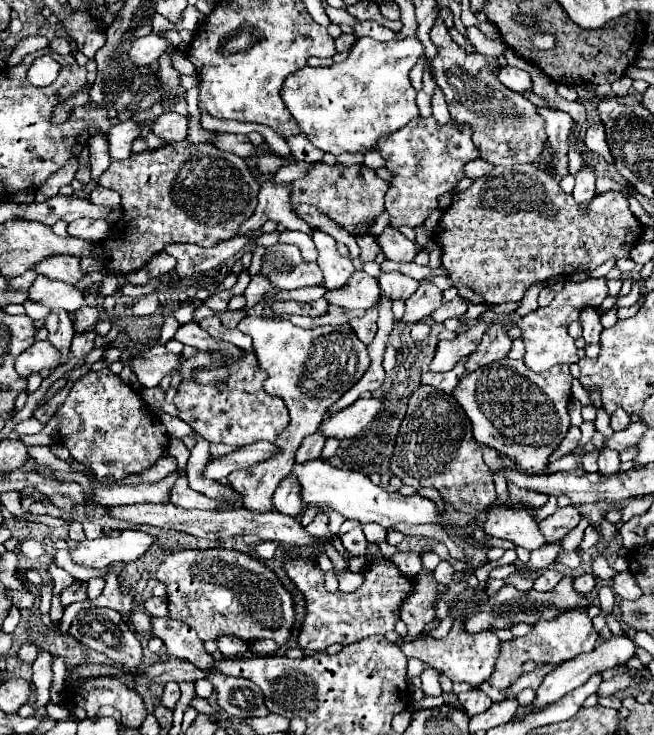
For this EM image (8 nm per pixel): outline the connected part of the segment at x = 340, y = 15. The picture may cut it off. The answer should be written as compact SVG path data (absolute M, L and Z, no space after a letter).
M325 6L325 12L327 12L327 16L331 18L331 22L333 24L347 24L347 26L357 26L359 24L359 20L355 18L355 16L351 16L351 14L347 14L345 10L337 10L337 8L331 8L331 6Z

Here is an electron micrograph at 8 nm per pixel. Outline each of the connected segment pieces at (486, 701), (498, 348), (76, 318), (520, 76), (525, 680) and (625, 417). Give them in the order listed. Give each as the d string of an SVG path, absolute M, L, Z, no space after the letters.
M473 688L469 692L461 692L459 694L459 702L461 702L461 706L465 708L465 712L469 716L485 712L493 704L491 698L487 698L487 694L483 690L479 690L479 688Z
M491 326L491 330L487 330L483 334L477 350L467 356L465 372L471 374L479 366L487 366L487 364L491 364L495 360L505 358L509 350L511 350L511 338L507 336L507 328L503 328L503 326Z
M83 306L75 312L71 312L71 322L73 322L73 328L75 328L75 334L79 332L85 332L89 330L91 326L95 326L99 322L99 310L95 306Z
M503 66L499 72L499 82L503 86L507 86L513 92L523 92L523 90L531 90L531 78L527 72L515 68L515 66Z
M537 666L531 674L525 674L525 676L521 676L519 678L519 682L515 682L515 684L511 684L509 686L509 690L507 690L507 698L517 698L517 694L521 692L521 690L525 690L525 688L531 688L531 690L537 690L539 688L539 684L541 684L541 680L545 678L545 674L547 672L551 672L555 666Z
M617 410L613 416L611 416L611 428L621 432L621 430L627 430L627 426L631 424L631 416L625 412L625 410Z

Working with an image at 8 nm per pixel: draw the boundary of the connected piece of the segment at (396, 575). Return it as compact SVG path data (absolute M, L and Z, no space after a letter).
M305 558L287 560L285 570L287 570L287 576L305 594L305 600L307 600L307 616L303 620L303 628L297 642L301 648L307 648L313 652L323 652L329 644L347 646L367 636L384 634L388 630L388 625L391 627L391 624L395 623L393 618L399 619L401 604L413 588L411 580L403 576L397 570L397 566L389 560L383 560L379 564L369 564L369 568L363 572L365 582L351 594L327 592L323 586L323 570L317 564L313 564L313 560L305 560Z

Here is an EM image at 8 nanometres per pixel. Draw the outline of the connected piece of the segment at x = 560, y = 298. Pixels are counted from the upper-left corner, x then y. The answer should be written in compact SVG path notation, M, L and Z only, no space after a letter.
M589 278L585 282L565 282L565 288L555 294L549 306L537 308L531 314L523 316L517 326L521 328L521 340L525 342L525 364L533 372L543 372L555 364L573 364L579 360L577 346L573 338L567 334L567 326L579 318L581 310L601 306L607 298L607 280L605 278Z

